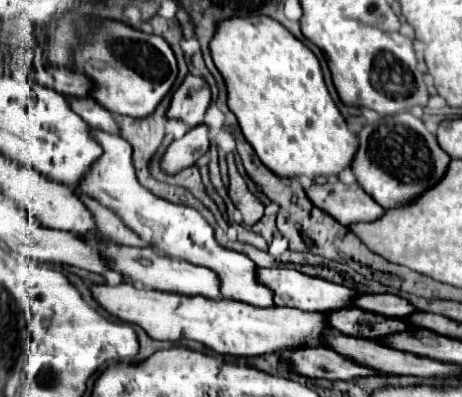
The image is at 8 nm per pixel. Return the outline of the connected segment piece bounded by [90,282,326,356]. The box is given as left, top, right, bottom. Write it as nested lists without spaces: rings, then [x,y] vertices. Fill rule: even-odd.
[[[130,282],[110,284],[92,284],[92,298],[112,316],[132,322],[146,330],[154,340],[196,340],[206,344],[218,354],[236,354],[236,356],[260,356],[268,352],[286,352],[300,346],[320,346],[318,338],[326,332],[326,314],[310,314],[296,308],[258,308],[234,300],[212,300],[204,296],[184,296],[160,290],[136,288]]]

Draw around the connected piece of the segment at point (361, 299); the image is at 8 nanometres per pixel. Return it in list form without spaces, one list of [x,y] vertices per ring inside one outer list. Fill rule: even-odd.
[[[358,294],[358,298],[352,300],[352,306],[388,318],[404,318],[406,314],[416,312],[410,302],[394,294]]]

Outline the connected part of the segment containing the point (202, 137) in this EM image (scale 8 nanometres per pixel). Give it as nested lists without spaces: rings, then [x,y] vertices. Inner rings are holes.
[[[204,124],[190,128],[180,140],[174,140],[168,150],[164,152],[162,160],[160,160],[160,168],[166,174],[176,174],[182,168],[192,166],[202,154],[206,154],[210,146],[208,140],[208,128]]]

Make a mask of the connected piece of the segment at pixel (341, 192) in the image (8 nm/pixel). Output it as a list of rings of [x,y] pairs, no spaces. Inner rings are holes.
[[[312,184],[306,188],[306,196],[322,212],[342,222],[342,226],[354,222],[370,222],[380,218],[384,212],[384,208],[380,208],[378,202],[374,202],[358,184]]]

